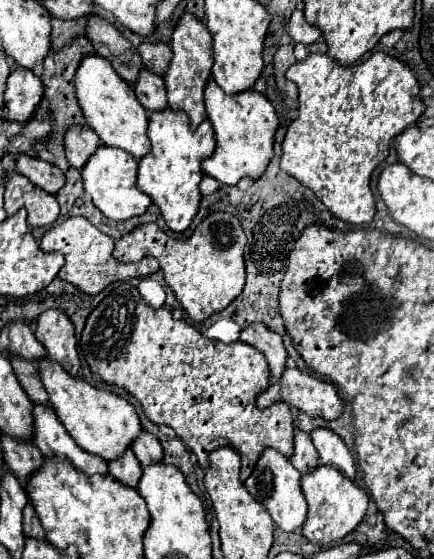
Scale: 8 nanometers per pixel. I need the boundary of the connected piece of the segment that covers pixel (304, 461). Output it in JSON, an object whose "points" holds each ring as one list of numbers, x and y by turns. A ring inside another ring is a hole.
{"points":[[300,429,294,435,294,453,292,453,290,461,302,475,306,471,312,471,318,465,318,451,314,449,310,435]]}

